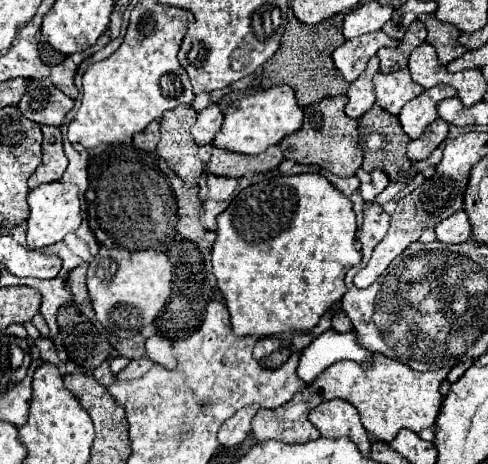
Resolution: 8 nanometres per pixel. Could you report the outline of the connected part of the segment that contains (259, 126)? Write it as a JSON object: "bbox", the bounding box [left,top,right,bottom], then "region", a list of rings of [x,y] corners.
{"bbox":[212,86,302,154],"region":[[[274,86],[270,90],[246,96],[228,106],[224,114],[224,124],[220,132],[214,136],[212,146],[238,154],[262,154],[268,146],[278,144],[284,136],[296,132],[300,126],[302,126],[302,108],[294,98],[292,88]]]}

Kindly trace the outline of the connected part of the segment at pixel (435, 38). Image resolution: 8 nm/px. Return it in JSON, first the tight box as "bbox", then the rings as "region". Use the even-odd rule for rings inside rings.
{"bbox":[420,14,466,66],"region":[[[434,14],[420,16],[420,20],[422,20],[422,22],[426,24],[426,28],[428,28],[428,38],[426,38],[426,42],[436,48],[438,58],[440,58],[440,62],[442,62],[444,66],[466,52],[466,48],[458,42],[460,30],[456,30],[452,24],[440,22]]]}

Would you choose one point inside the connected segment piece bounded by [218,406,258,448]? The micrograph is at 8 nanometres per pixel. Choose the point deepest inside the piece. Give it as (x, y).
(233, 431)

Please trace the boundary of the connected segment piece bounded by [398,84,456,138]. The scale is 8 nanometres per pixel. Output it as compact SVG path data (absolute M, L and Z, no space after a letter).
M434 86L430 90L424 90L420 96L412 98L400 112L400 124L404 128L404 132L410 138L420 138L422 132L426 130L428 124L432 124L438 118L438 110L436 104L438 100L444 98L452 98L456 96L456 90L452 86Z

